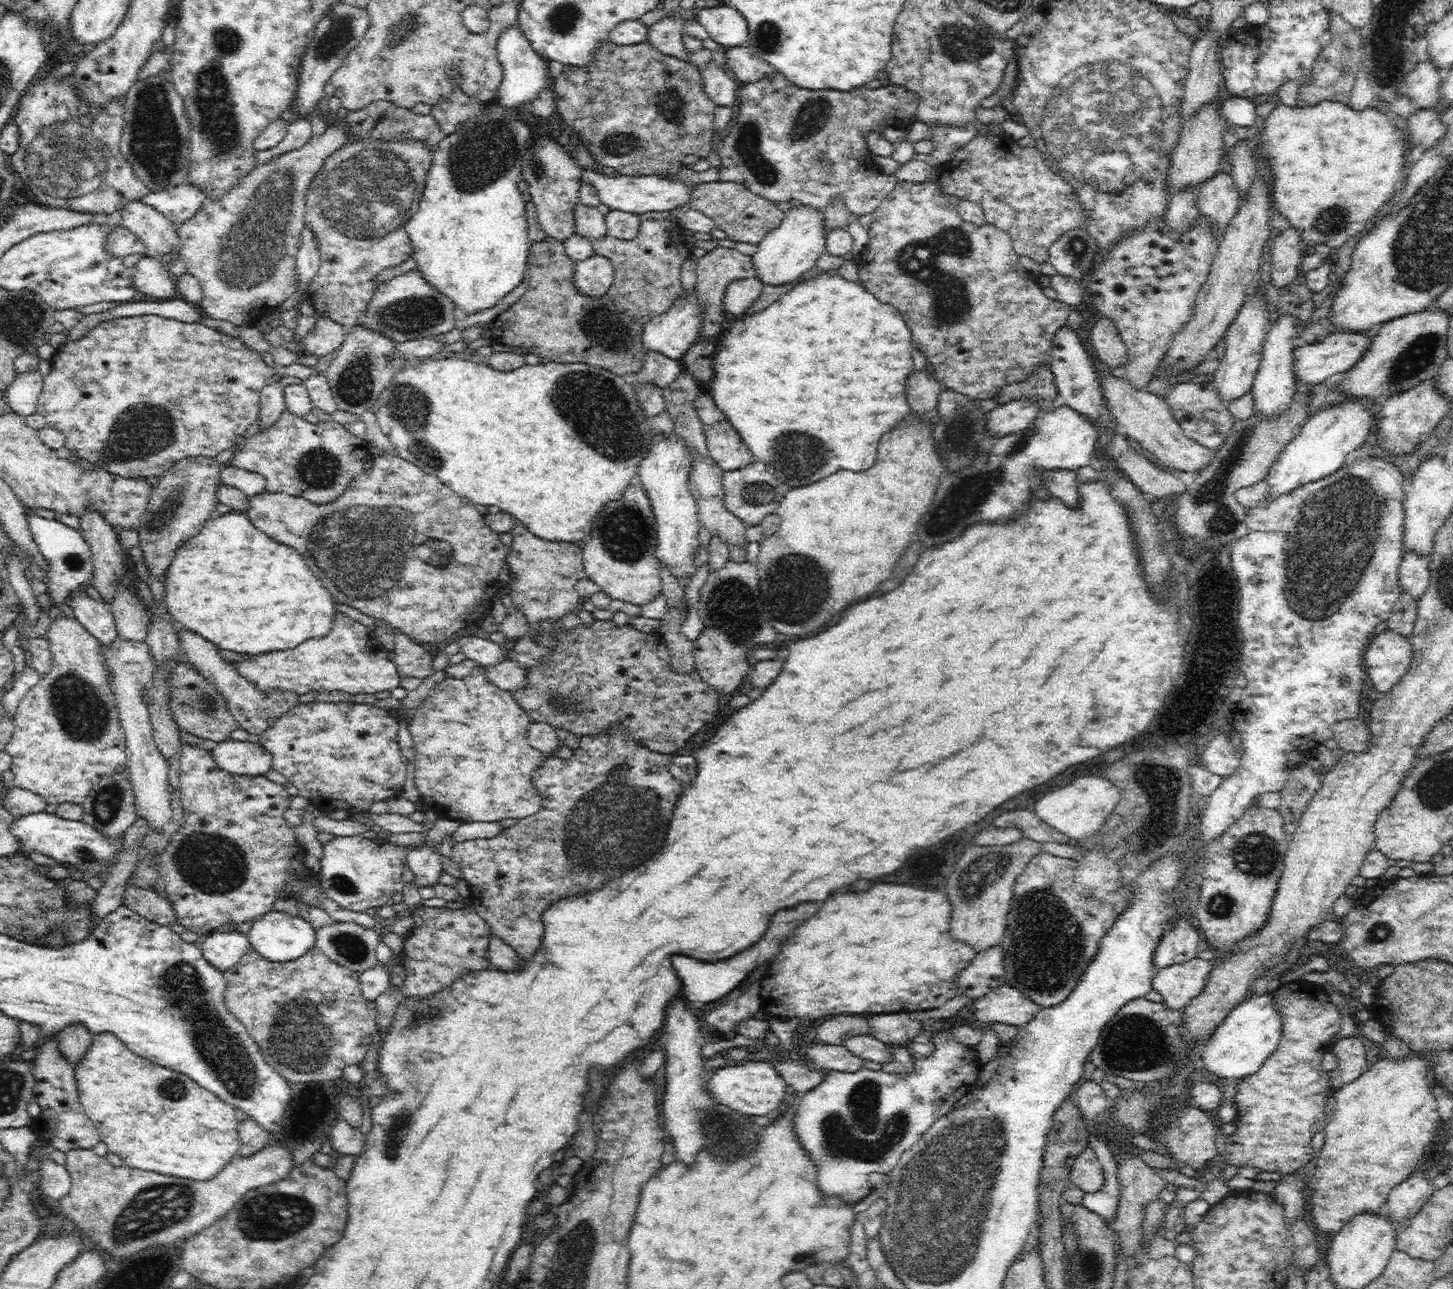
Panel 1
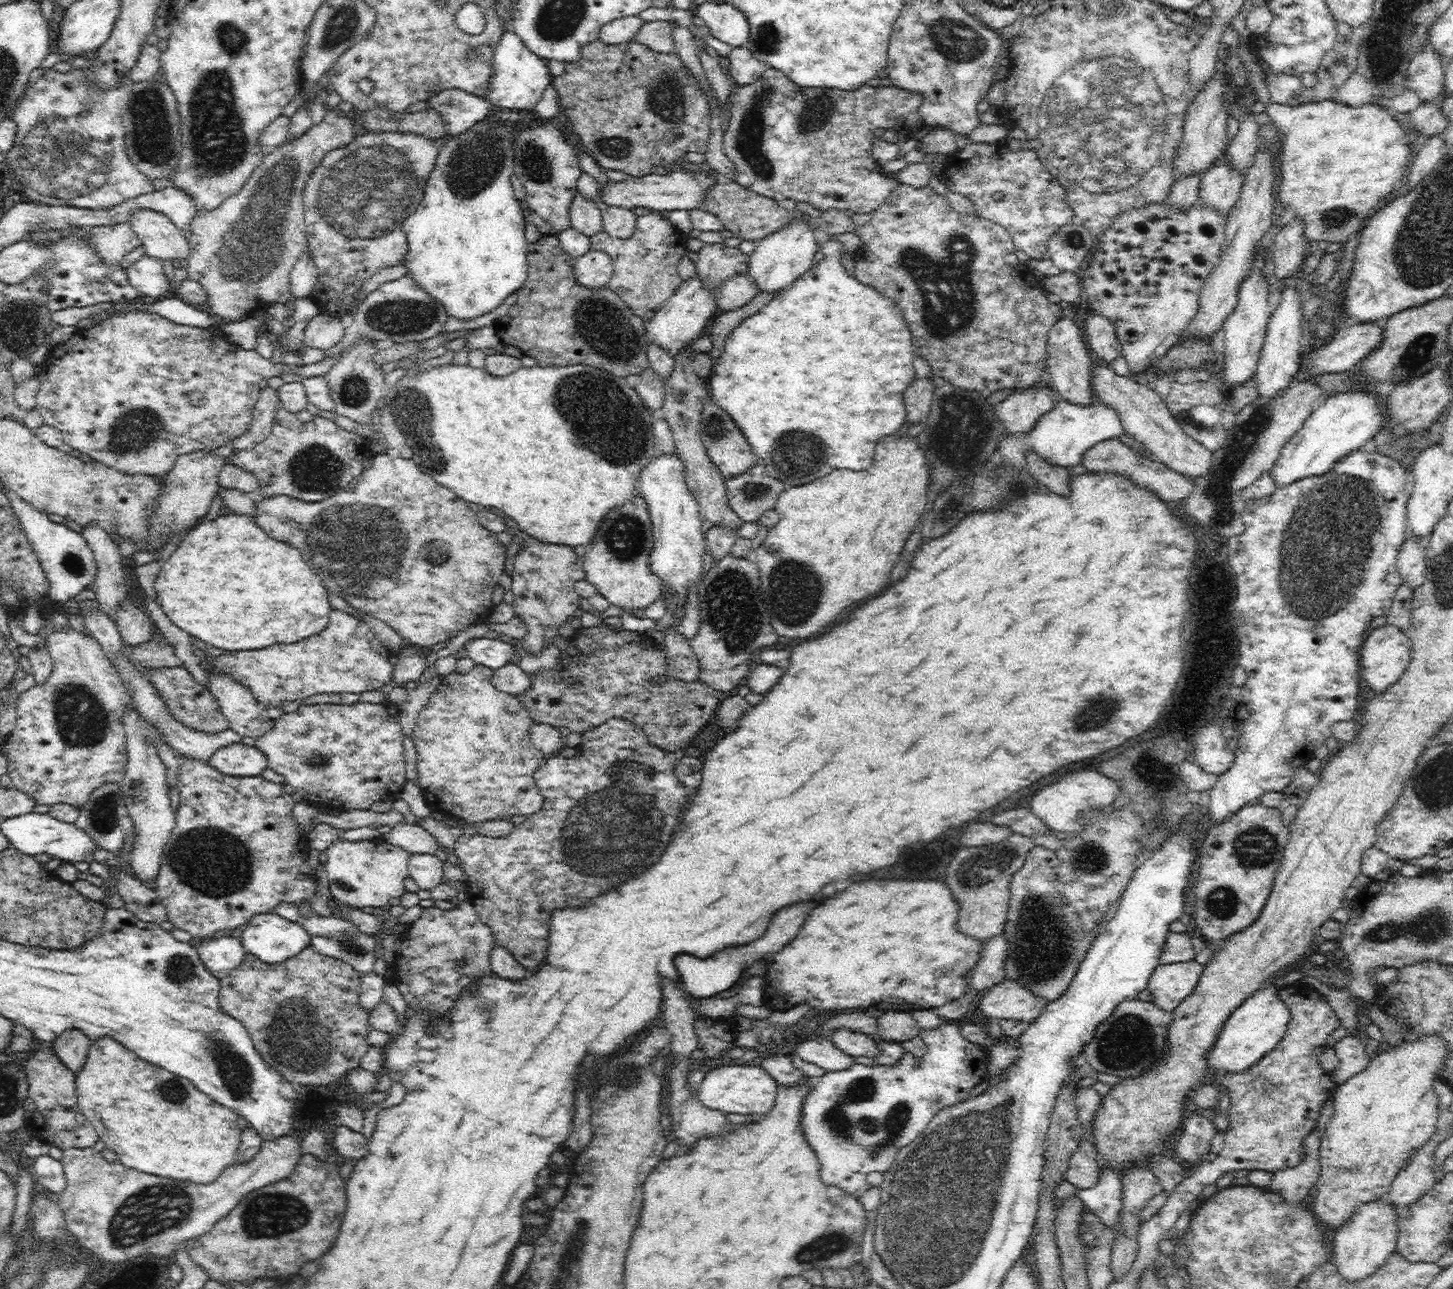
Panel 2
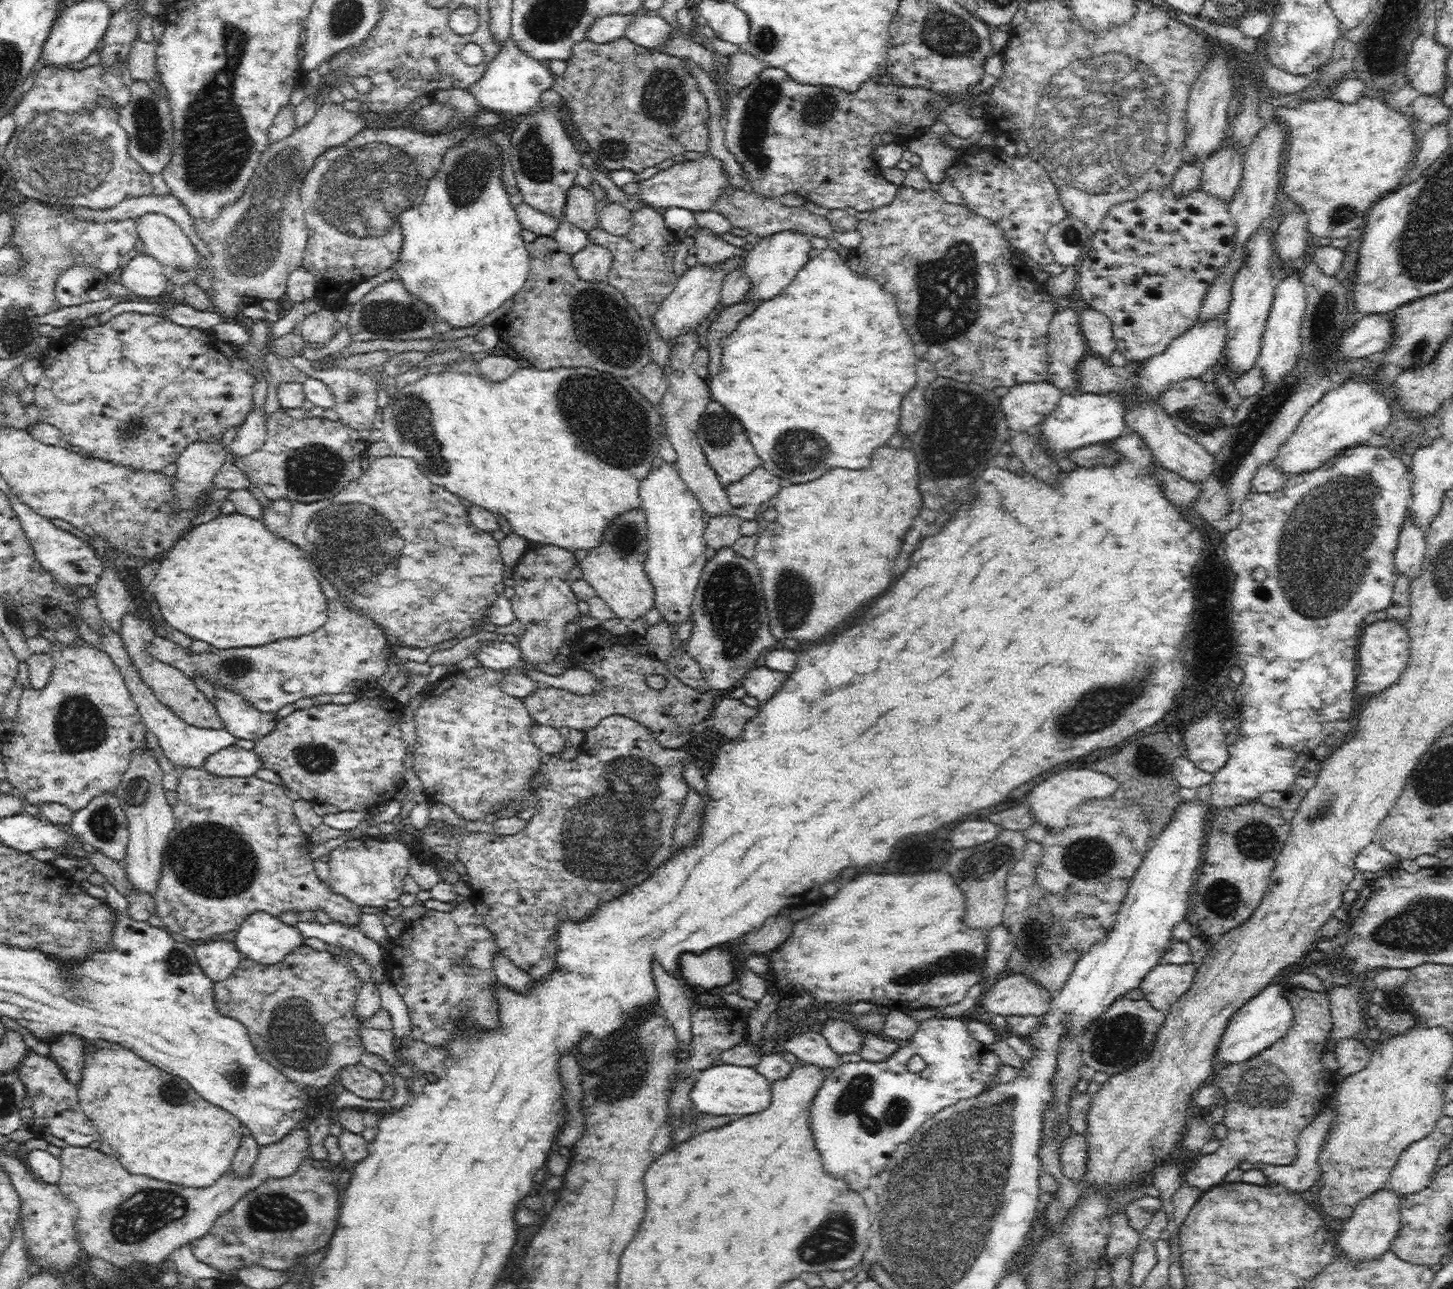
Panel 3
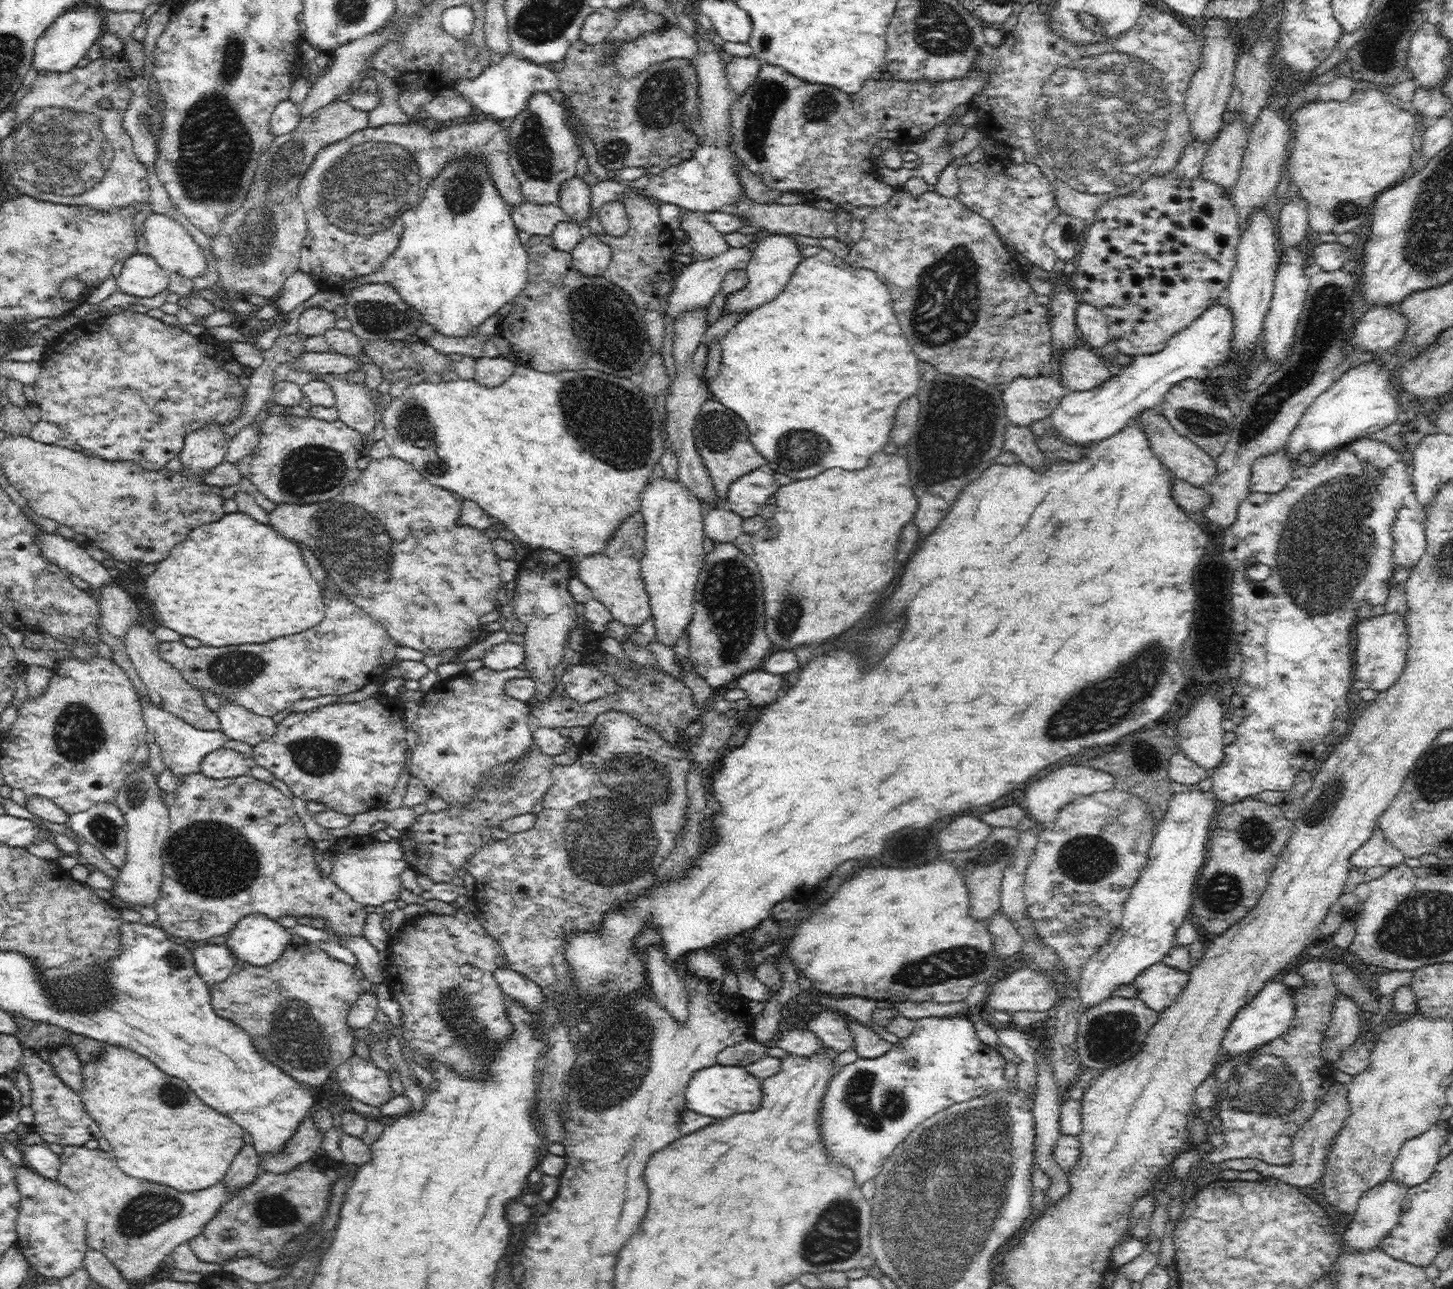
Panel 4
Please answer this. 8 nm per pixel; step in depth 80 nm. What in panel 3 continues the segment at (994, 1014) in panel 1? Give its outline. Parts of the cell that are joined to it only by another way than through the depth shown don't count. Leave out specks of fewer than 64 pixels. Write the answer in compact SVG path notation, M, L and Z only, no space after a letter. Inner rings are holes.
M1009 973L984 992L981 1003L988 1013L1000 1016L1020 1014L1041 1019L1049 1011L1051 998L1049 990L1025 974Z

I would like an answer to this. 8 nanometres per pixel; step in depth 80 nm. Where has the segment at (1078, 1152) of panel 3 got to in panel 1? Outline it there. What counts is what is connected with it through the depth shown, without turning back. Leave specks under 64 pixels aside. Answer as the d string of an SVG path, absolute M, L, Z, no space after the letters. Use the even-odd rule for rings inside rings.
M1088 1146L1076 1157L1070 1181L1084 1192L1098 1192L1102 1189L1105 1182L1104 1170L1092 1147Z

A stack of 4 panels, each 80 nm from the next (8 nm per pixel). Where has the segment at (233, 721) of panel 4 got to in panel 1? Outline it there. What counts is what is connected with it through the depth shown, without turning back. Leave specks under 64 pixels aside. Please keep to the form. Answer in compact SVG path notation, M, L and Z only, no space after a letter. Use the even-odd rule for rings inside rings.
M185 629L182 636L179 637L179 641L183 657L198 669L209 684L214 684L217 690L225 696L228 711L240 723L240 727L248 731L251 737L257 739L260 733L274 726L280 716L298 705L299 696L291 692L270 692L270 694L259 692L254 684L238 673L235 664L222 659L218 646L212 642L206 642L206 638L202 638L200 634L194 634L192 630Z

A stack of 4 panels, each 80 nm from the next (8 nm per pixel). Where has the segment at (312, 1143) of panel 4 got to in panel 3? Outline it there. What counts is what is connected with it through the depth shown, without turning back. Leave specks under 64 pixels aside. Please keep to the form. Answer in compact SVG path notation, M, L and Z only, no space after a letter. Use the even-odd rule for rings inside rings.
M294 1128L282 1141L270 1146L259 1147L258 1158L246 1178L241 1178L232 1172L226 1172L222 1178L206 1188L184 1188L178 1184L160 1182L148 1176L128 1174L126 1168L114 1156L102 1153L100 1149L89 1147L66 1146L61 1150L60 1190L68 1200L78 1206L75 1218L75 1230L82 1249L94 1258L104 1258L106 1262L116 1267L125 1267L131 1262L158 1264L165 1262L173 1250L189 1245L191 1241L200 1239L210 1232L216 1218L230 1210L232 1206L249 1190L262 1186L262 1182L270 1178L290 1177L302 1165L310 1152L310 1135L308 1128Z

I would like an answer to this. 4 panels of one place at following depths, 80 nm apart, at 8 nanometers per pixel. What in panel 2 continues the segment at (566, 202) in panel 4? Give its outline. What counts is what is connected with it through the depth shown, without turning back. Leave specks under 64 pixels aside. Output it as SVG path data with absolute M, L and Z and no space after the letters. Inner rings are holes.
M576 192L569 211L571 226L589 237L592 234L604 232L602 228L603 215L599 208L601 205L592 200L586 200L579 192Z

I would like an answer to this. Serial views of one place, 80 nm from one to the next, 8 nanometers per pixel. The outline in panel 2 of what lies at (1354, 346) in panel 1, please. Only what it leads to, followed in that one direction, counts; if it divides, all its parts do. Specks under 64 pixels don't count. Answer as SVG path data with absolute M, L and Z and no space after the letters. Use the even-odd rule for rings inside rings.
M1383 321L1378 322L1347 322L1344 323L1344 328L1338 330L1334 334L1334 338L1320 346L1320 348L1314 348L1312 352L1308 354L1301 354L1302 367L1307 365L1307 370L1310 374L1314 374L1314 377L1320 376L1320 374L1334 374L1334 372L1346 372L1351 370L1356 364L1361 363L1366 359L1370 353L1381 343L1383 337Z

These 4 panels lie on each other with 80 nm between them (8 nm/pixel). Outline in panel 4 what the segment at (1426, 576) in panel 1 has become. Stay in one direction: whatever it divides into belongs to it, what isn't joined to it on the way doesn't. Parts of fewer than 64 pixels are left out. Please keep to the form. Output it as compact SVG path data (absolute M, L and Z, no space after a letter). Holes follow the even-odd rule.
M1403 507L1392 524L1393 557L1395 564L1404 568L1414 568L1425 552L1426 513L1424 508Z

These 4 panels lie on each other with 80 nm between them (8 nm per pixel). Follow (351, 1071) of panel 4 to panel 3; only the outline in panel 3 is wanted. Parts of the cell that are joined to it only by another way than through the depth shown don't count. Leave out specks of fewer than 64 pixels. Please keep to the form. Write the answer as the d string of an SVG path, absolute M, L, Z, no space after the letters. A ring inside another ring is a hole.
M358 1062L340 1070L341 1083L345 1089L366 1100L381 1100L385 1087L382 1076Z

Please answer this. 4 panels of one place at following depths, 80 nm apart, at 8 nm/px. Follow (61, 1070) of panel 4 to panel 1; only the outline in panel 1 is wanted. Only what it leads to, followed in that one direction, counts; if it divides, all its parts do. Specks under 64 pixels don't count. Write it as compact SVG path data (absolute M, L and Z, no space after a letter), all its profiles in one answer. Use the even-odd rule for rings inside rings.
M80 1022L65 1026L64 1029L58 1031L56 1037L60 1053L74 1066L82 1060L93 1041L90 1031Z

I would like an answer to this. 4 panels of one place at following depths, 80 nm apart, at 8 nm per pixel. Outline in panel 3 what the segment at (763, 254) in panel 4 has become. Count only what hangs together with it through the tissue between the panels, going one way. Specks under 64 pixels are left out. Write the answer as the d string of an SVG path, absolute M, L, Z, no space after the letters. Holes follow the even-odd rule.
M790 230L754 240L754 246L746 253L742 266L743 272L750 276L752 282L746 298L742 301L754 299L762 302L778 296L794 281L794 278L797 278L799 270L808 263L810 250L812 250L810 238L804 233L795 233Z

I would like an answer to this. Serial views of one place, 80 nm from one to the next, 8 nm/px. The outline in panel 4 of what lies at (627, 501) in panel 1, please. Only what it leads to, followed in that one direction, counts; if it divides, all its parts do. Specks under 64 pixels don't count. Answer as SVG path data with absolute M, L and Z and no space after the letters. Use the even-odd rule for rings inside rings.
M636 511L628 518L625 518L621 524L622 526L617 528L612 534L612 538L610 538L610 542L607 542L602 554L596 553L580 558L576 573L578 578L582 579L582 582L590 588L593 598L602 602L608 608L613 620L624 624L626 628L638 627L646 622L651 615L650 599L648 598L648 593L646 593L644 579L642 579L640 572L641 560L645 550L645 520L641 511Z

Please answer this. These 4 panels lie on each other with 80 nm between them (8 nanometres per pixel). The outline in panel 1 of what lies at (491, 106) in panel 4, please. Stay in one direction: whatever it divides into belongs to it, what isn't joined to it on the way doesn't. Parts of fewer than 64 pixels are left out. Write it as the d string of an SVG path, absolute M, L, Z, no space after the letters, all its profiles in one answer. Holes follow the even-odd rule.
M518 21L512 26L505 28L500 34L497 42L498 61L502 65L502 82L498 88L495 101L497 104L510 107L518 111L527 102L533 101L537 94L551 85L547 59L540 56L531 46L526 35L522 33Z

